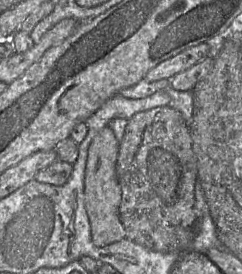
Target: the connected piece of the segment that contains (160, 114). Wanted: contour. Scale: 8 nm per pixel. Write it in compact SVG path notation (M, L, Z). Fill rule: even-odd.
M171 105L136 113L131 117L119 145L116 164L121 188L119 218L131 241L156 252L184 252L190 250L197 233L198 209L195 203L197 161L192 148L189 125Z

